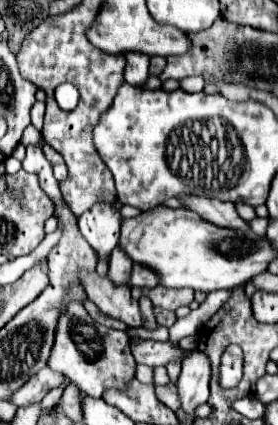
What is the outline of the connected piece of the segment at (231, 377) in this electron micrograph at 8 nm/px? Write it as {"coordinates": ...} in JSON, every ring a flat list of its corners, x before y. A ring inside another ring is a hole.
{"coordinates":[[228,346,222,354,220,364,220,384,224,388,234,388,242,378,242,350,238,346]]}

